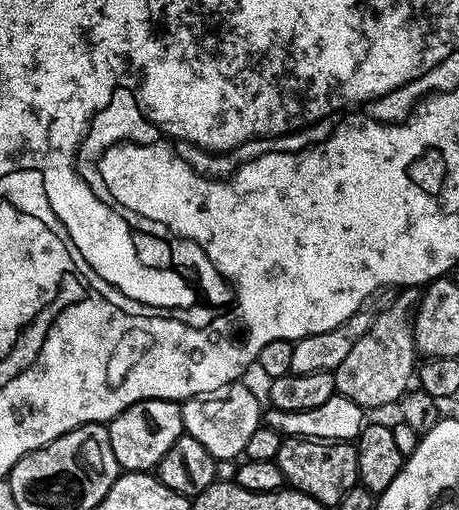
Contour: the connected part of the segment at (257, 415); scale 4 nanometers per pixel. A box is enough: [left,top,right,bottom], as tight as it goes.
[180,382,262,462]

